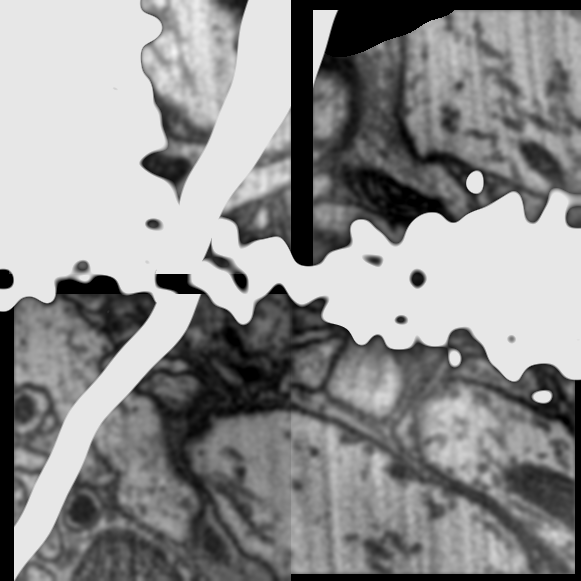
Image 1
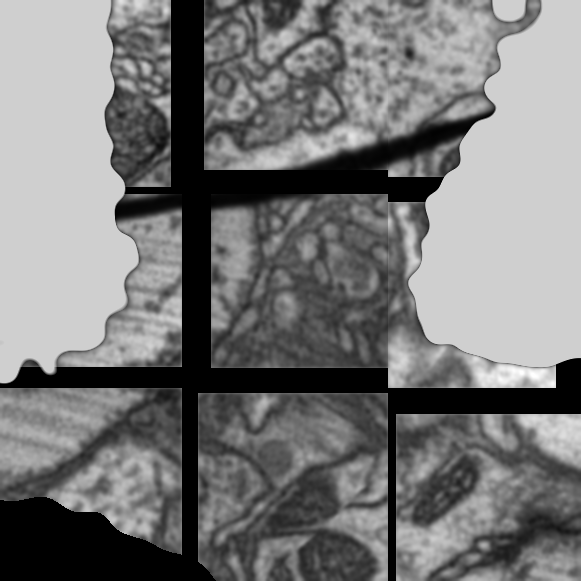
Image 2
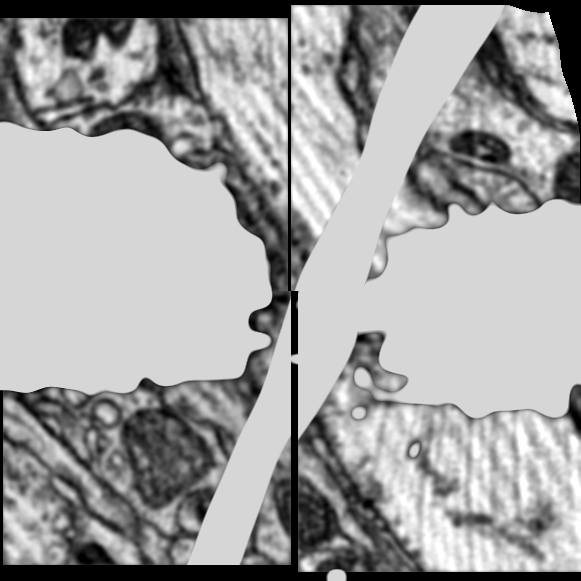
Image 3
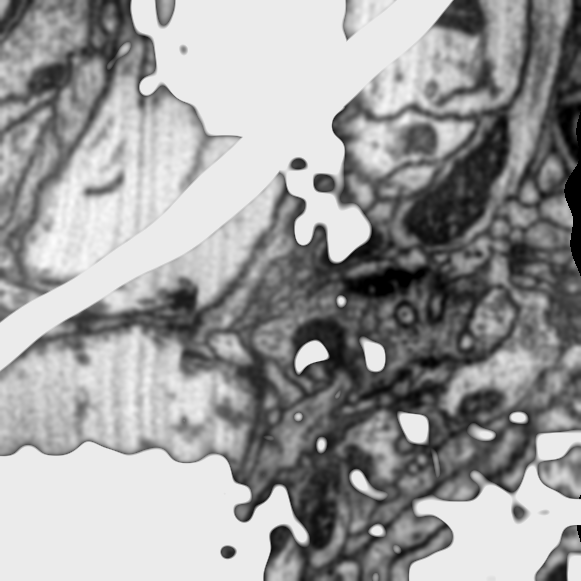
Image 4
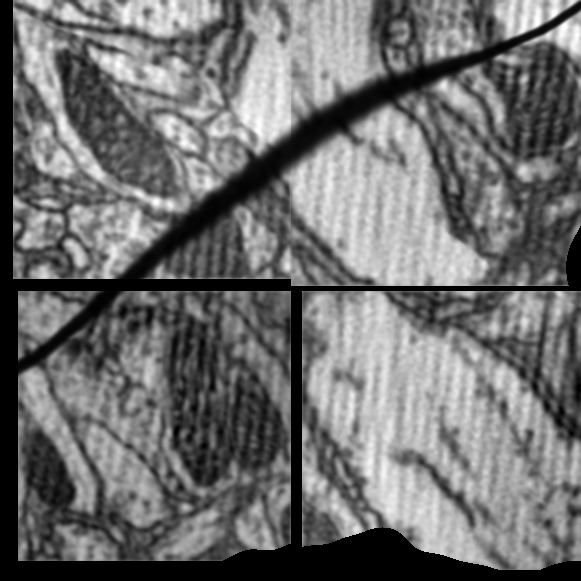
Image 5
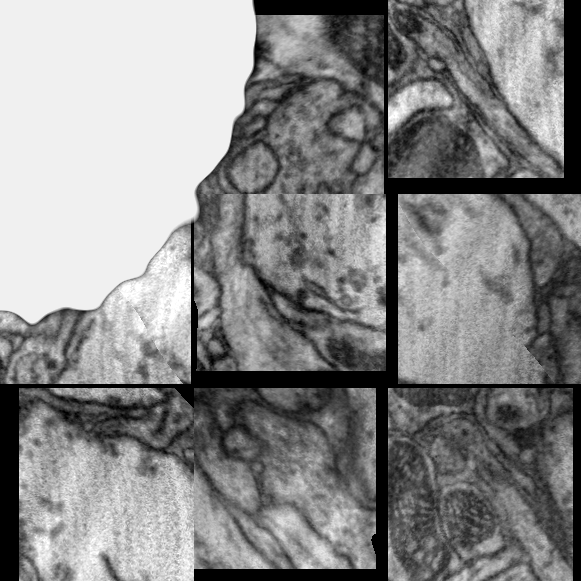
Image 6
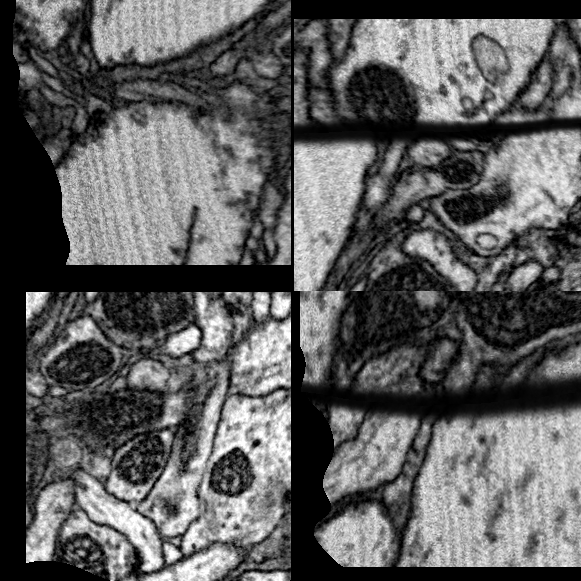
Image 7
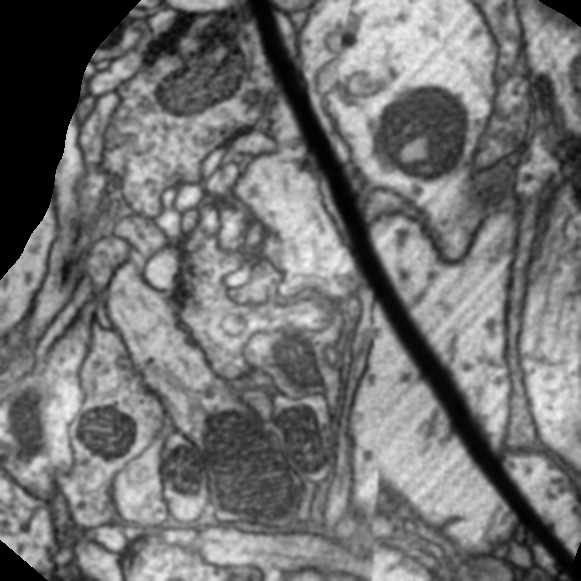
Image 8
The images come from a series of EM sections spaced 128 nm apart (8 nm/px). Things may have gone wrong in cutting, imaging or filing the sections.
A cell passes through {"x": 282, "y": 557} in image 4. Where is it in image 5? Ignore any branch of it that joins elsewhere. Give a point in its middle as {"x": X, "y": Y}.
{"x": 250, "y": 524}

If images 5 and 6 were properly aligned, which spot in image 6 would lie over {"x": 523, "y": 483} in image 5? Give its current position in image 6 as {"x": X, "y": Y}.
{"x": 188, "y": 562}

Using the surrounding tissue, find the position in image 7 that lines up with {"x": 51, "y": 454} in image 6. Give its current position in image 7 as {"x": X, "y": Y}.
{"x": 217, "y": 94}

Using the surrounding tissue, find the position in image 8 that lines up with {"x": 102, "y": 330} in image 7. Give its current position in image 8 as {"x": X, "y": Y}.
{"x": 301, "y": 398}

